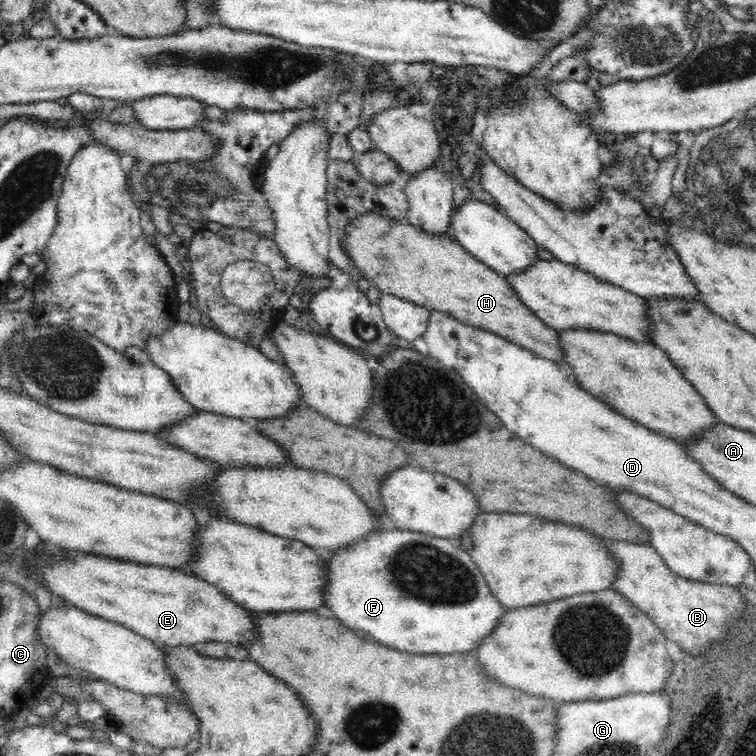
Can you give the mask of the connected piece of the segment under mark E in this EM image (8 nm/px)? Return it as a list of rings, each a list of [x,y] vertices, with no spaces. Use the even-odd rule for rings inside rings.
[[[40,544],[34,548],[36,560],[20,564],[22,572],[28,578],[37,580],[55,598],[58,596],[62,601],[88,614],[124,625],[156,644],[193,647],[195,644],[215,640],[224,644],[234,644],[236,648],[246,648],[252,646],[258,636],[256,621],[248,609],[234,603],[216,585],[190,573],[190,570],[120,561],[92,553],[68,553],[66,549],[48,549],[47,546],[44,546],[42,554],[39,554],[39,548]]]

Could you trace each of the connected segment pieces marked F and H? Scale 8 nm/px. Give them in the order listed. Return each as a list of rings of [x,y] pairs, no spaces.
[[[392,526],[366,537],[352,547],[328,552],[330,584],[324,588],[325,613],[344,622],[354,632],[402,652],[421,655],[470,653],[492,634],[494,626],[498,626],[500,618],[508,612],[508,607],[492,593],[480,567],[455,541]]]
[[[366,212],[346,226],[344,249],[352,264],[359,267],[364,274],[362,278],[366,277],[380,292],[408,300],[431,311],[447,312],[463,324],[496,333],[522,348],[532,350],[540,357],[564,361],[559,332],[547,326],[532,313],[530,307],[521,302],[506,277],[479,262],[448,234],[428,234],[408,221]]]

